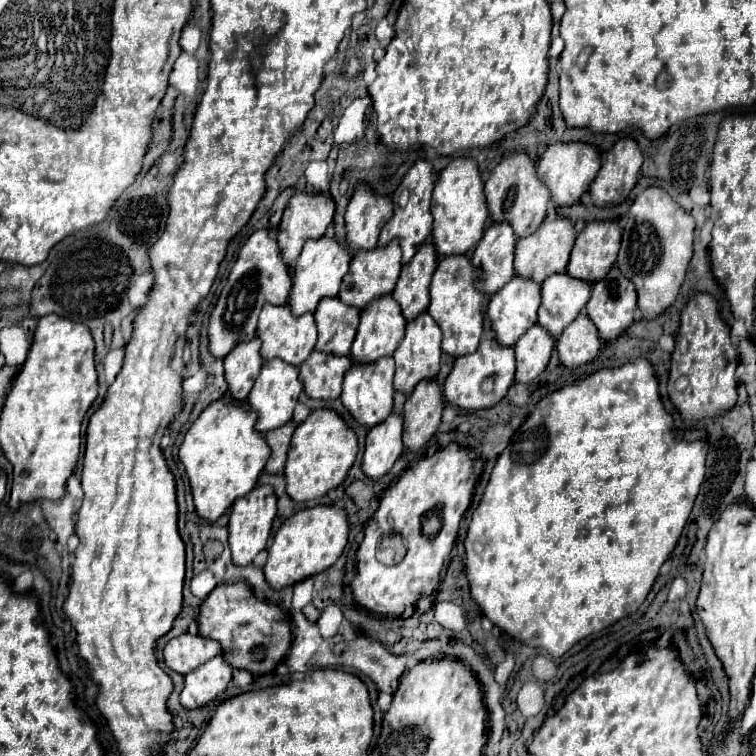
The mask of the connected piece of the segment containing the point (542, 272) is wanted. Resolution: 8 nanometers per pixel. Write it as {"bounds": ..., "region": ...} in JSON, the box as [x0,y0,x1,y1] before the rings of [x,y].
{"bounds":[514,215,576,283],"region":[[[556,215],[554,219],[544,219],[542,225],[528,237],[520,237],[516,243],[516,259],[514,259],[514,271],[520,277],[528,277],[536,283],[542,283],[550,273],[566,271],[570,251],[576,239],[576,229],[568,217]]]}

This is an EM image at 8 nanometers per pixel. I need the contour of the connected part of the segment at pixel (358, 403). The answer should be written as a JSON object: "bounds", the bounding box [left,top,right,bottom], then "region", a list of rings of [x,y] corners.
{"bounds":[342,357,394,425],"region":[[[380,357],[374,363],[356,363],[352,361],[352,367],[344,375],[344,389],[342,389],[342,403],[344,407],[356,417],[362,425],[378,425],[392,413],[392,397],[394,397],[394,359],[392,357]]]}

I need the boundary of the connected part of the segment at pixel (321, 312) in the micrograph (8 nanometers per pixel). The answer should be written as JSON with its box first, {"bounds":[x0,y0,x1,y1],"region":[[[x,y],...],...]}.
{"bounds":[314,297,360,355],"region":[[[324,297],[314,311],[318,323],[318,343],[316,347],[324,353],[348,355],[350,345],[356,337],[360,309],[344,305],[340,297]]]}

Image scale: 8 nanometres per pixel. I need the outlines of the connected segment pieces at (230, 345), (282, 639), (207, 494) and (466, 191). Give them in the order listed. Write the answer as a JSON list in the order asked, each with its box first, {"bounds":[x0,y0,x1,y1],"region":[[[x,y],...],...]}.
[{"bounds":[208,229,292,357],"region":[[[260,229],[250,235],[246,245],[242,247],[230,277],[220,293],[220,299],[212,311],[210,327],[208,327],[208,339],[210,339],[210,353],[214,357],[226,357],[236,345],[246,343],[254,339],[256,325],[258,325],[258,313],[264,303],[272,305],[284,305],[288,301],[292,285],[290,267],[282,259],[282,251],[278,247],[278,241],[270,237],[268,229]]]},{"bounds":[198,583,292,673],"region":[[[238,583],[218,585],[200,605],[198,633],[208,639],[216,639],[222,645],[224,659],[238,669],[250,673],[270,673],[280,665],[292,645],[292,621],[282,607],[272,605],[258,597],[238,599]]]},{"bounds":[180,395,272,521],"region":[[[224,395],[220,401],[212,401],[212,405],[208,405],[200,413],[200,417],[192,423],[192,427],[188,429],[188,433],[180,445],[180,461],[186,467],[196,513],[202,519],[216,521],[220,515],[226,513],[226,509],[238,497],[244,497],[256,485],[258,475],[264,469],[264,465],[272,453],[272,449],[268,449],[268,443],[264,441],[264,435],[260,431],[256,431],[256,421],[258,421],[258,413],[250,409],[248,401],[236,401],[232,395]]]},{"bounds":[432,157,488,255],"region":[[[456,157],[446,169],[440,171],[432,191],[432,215],[432,241],[438,255],[462,255],[474,249],[476,241],[480,241],[488,221],[488,207],[484,201],[482,175],[478,163],[472,157]]]}]

